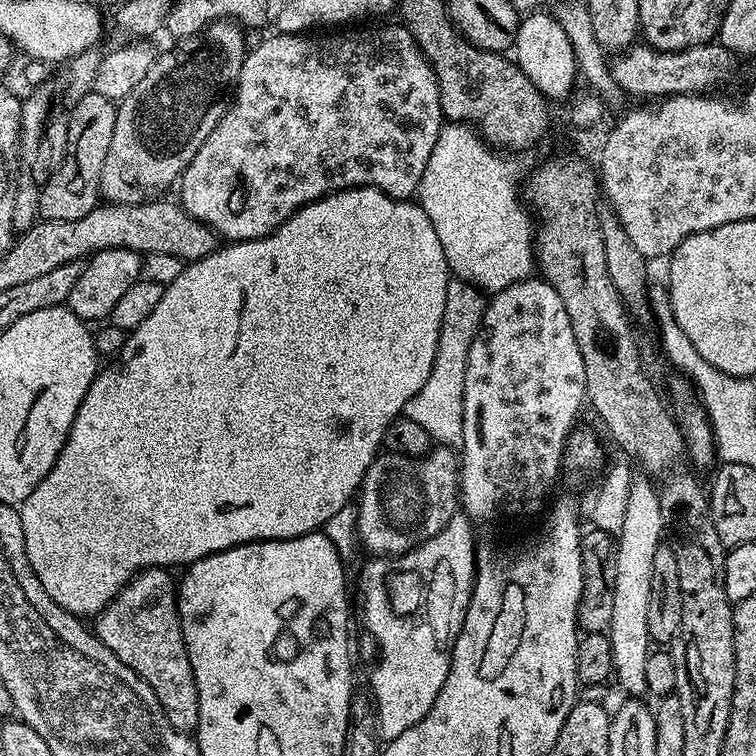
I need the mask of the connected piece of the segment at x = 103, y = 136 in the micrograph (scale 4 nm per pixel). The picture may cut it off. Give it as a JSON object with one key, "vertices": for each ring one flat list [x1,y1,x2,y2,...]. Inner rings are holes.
{"vertices":[[89,90,75,101,76,109,72,116,67,117,68,122,68,149,64,151,63,160,55,165,56,173,40,188,39,215,46,220,77,220,90,210,94,210,101,203,100,179,102,166,106,162,106,154,110,150,110,142,114,138,114,122,116,121,117,101,104,97,94,90]]}

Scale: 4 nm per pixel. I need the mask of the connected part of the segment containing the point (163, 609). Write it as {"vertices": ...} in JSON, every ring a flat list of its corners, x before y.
{"vertices":[[147,568,145,572,139,572,132,582,107,604,95,621,94,628,100,641,152,687,166,718,170,718,172,725,180,732,191,733,198,722,198,690,182,634,180,611,176,608,178,584,174,576,172,580,172,575,173,573,166,568]]}

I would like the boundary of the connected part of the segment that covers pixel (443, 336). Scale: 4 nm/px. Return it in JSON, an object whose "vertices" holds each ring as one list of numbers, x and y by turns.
{"vertices":[[449,279,446,286,446,310,442,318,442,330,438,340,438,354,434,358,434,366,430,370,430,378,426,378,426,386,406,402,403,415,414,418,422,430,432,435,433,441,442,446,460,446,464,443,464,391,466,390,466,362,470,358,470,346,474,346,474,338,482,326,484,311,488,308,485,293,465,280]]}

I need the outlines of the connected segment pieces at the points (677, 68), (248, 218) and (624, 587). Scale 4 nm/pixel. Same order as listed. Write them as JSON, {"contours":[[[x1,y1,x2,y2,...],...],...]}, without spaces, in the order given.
{"contours":[[[637,42,624,49,611,61,614,82,622,86,629,97,667,98,687,94,704,94,715,84,720,84,728,76,728,67,734,63,731,52,727,52,718,42,709,42,683,48,677,52,660,52,647,42]],[[388,24,385,28,364,28,368,26,360,26,357,32,348,32,352,30,332,30,329,36,316,36,317,34,271,34,256,49,249,51,244,57,244,65,240,71,240,81,236,83,236,91,234,99,228,105,228,112,216,124,216,129,210,134,210,138,206,138,206,142,202,142,202,146,198,150,198,154,194,154,194,158,186,166,186,170,182,173,178,181,178,189,180,188,179,203,185,212,188,212,194,218,198,218,198,222,202,222,206,226,210,226,216,231,217,237,223,238,228,242,239,242,242,240,257,240,263,236,268,236,275,232,279,224,284,224,294,215,299,208,305,208,307,204,313,204,315,200,320,200,323,196,327,196,330,192,341,192,343,188,376,188,379,192,384,192,387,196,393,196,396,200,406,200,415,197,420,191,420,183,422,182,422,174,426,174,426,162,430,162,430,154,434,150,434,142,438,142,438,134,446,123,446,117,442,106,440,105,440,87,436,81,434,70,430,66,430,62,422,54,422,50,418,46,418,42,410,34,410,30,403,26]],[[640,474,630,486,629,502,622,530,616,540,616,565,610,572,610,587,614,590,614,614,610,617,608,637,610,650,614,650,615,683,620,683,632,698,640,698,647,693,646,658,654,641,648,632,646,618,652,605,652,575,654,574,654,554,662,546,666,536,664,515,660,509,660,493,657,485,647,475]]]}

